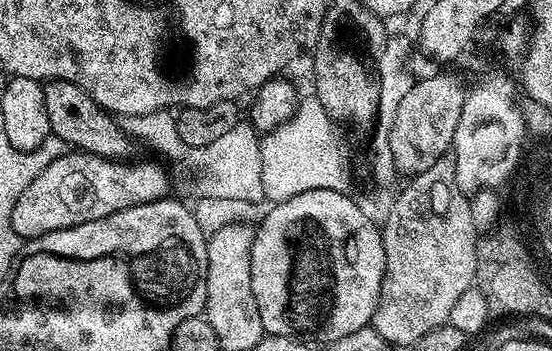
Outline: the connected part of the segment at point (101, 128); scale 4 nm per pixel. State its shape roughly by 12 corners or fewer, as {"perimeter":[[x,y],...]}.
{"perimeter":[[48,81],[52,134],[75,151],[122,161],[126,128],[81,87]]}

